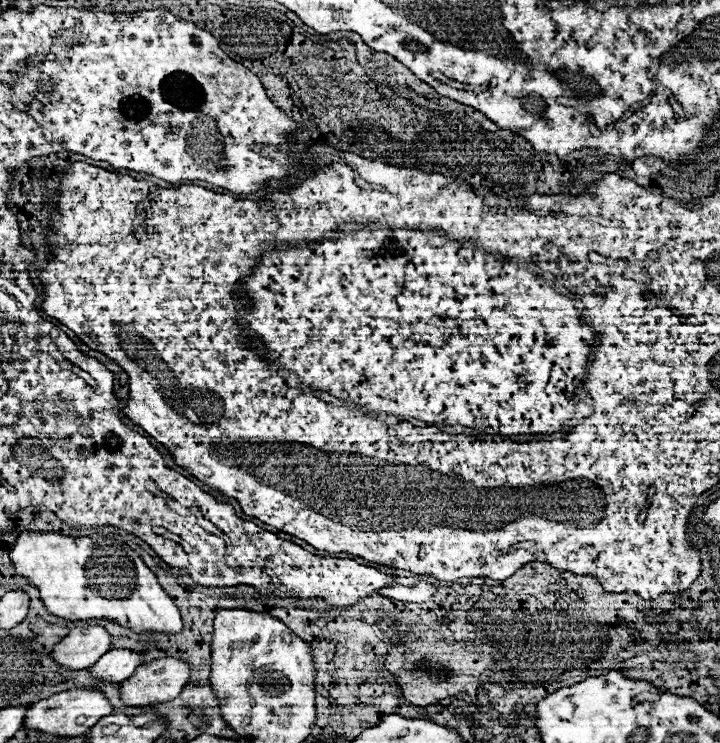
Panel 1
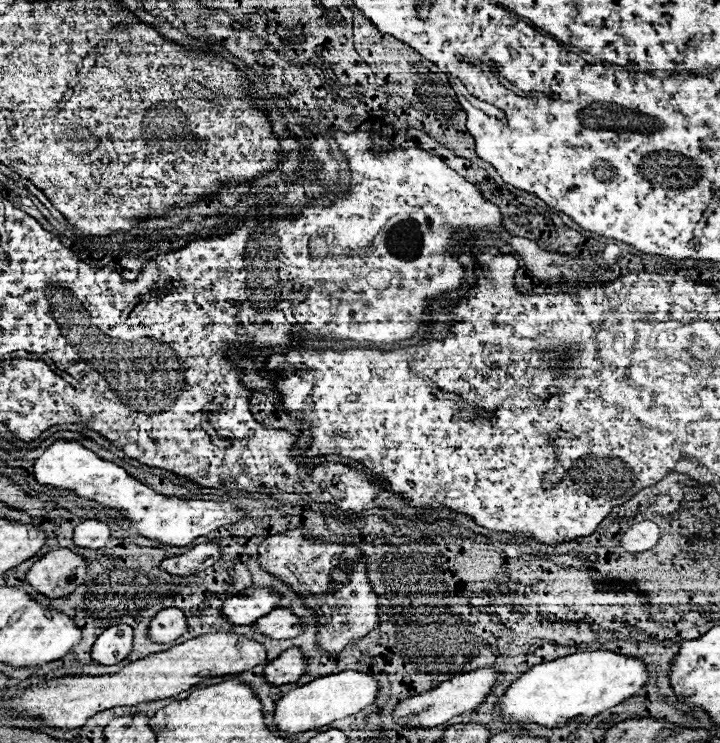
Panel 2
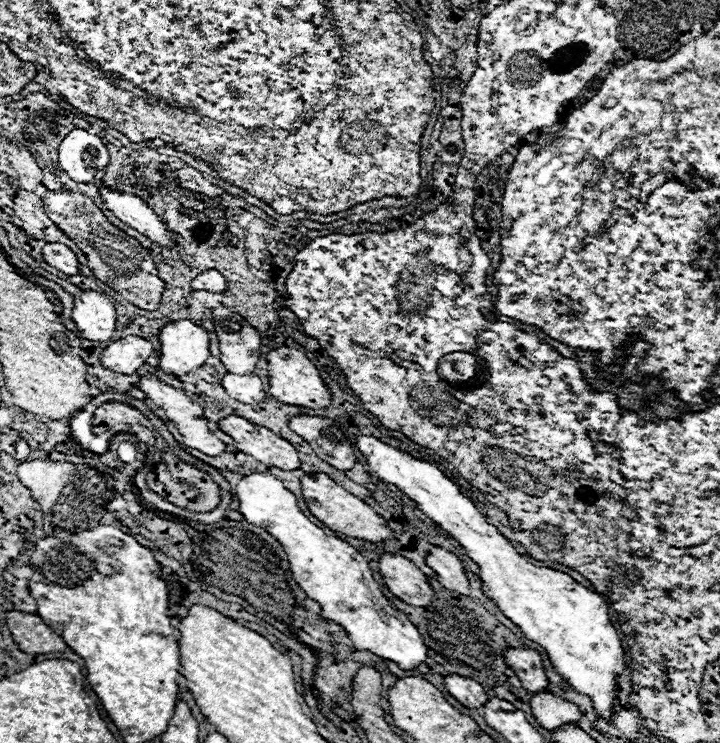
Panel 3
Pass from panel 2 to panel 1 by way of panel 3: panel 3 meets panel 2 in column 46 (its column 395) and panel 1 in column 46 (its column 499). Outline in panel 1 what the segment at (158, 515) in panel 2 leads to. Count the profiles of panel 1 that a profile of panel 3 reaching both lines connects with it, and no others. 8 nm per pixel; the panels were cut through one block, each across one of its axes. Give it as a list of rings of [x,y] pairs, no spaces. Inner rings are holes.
[[[22,530],[14,542],[14,552],[10,548],[10,560],[12,556],[16,572],[38,586],[40,598],[50,614],[66,620],[110,618],[134,632],[158,630],[176,634],[182,630],[182,618],[174,598],[158,584],[158,578],[142,562],[138,552],[120,540],[104,536],[72,538],[58,532]]]

